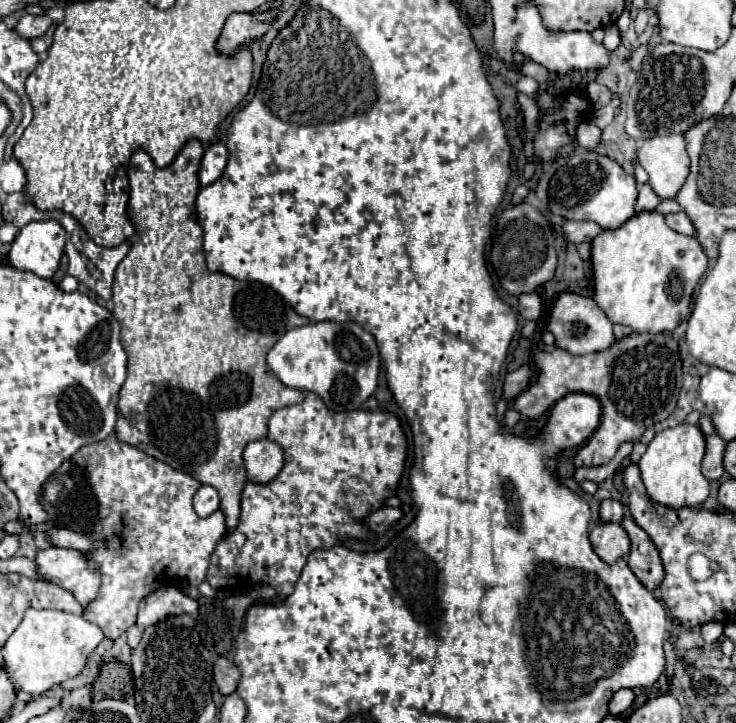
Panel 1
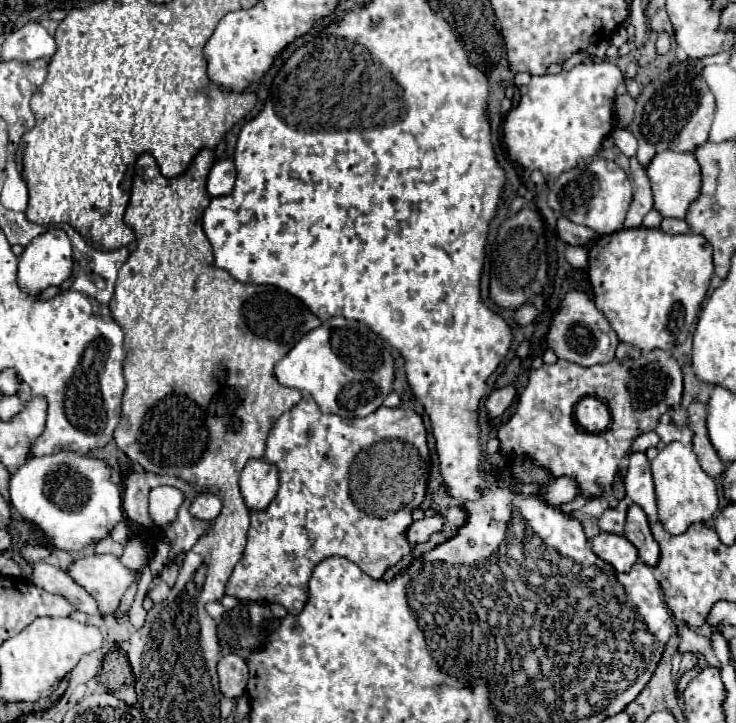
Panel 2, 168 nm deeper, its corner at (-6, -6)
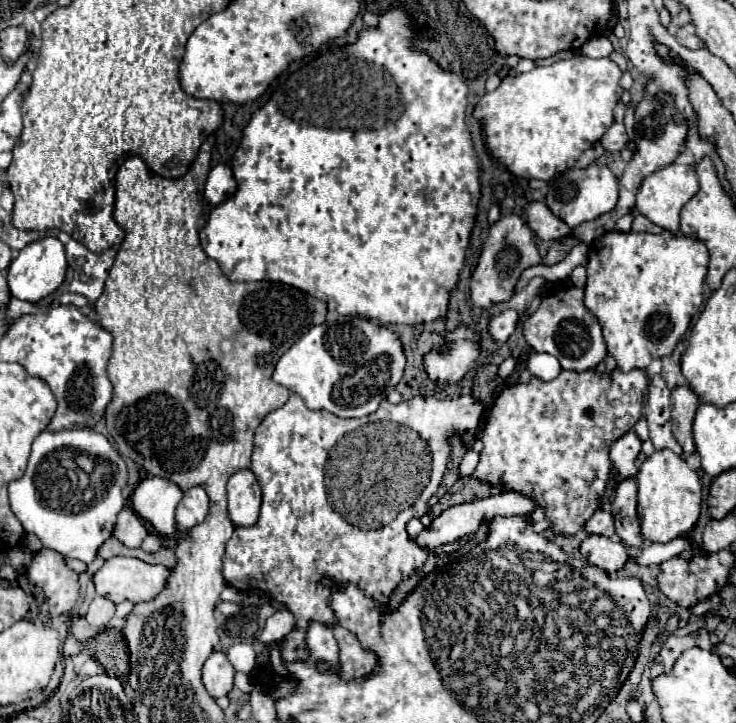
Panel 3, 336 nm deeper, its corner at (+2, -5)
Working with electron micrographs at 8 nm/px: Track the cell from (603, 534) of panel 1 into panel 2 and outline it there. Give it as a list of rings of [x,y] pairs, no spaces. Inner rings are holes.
[[[600,532],[596,538],[592,538],[592,550],[604,562],[612,564],[614,570],[618,572],[628,572],[632,564],[638,560],[632,542],[628,542],[624,536],[616,536],[608,532]]]

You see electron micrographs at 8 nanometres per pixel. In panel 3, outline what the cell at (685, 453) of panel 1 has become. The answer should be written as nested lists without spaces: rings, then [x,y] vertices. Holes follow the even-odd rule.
[[[670,449],[652,453],[636,475],[638,483],[638,519],[646,541],[668,543],[680,533],[690,531],[702,513],[702,481],[688,463]]]

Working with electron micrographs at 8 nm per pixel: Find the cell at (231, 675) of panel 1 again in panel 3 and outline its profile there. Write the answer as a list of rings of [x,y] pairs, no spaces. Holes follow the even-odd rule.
[[[214,651],[208,661],[204,663],[204,669],[202,669],[202,681],[204,681],[204,687],[206,691],[218,699],[222,695],[228,695],[230,689],[234,687],[234,667],[232,663],[228,661],[226,653],[222,651]]]

